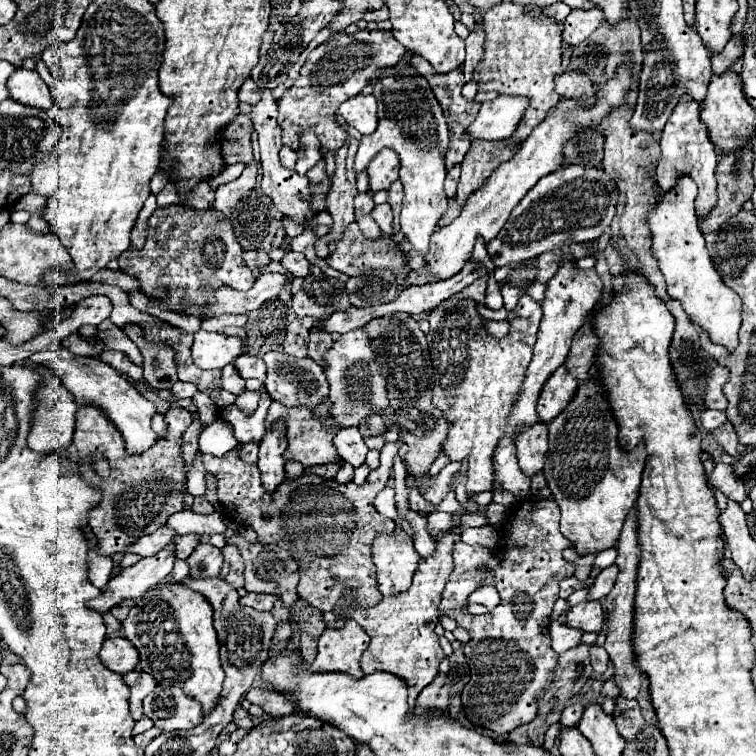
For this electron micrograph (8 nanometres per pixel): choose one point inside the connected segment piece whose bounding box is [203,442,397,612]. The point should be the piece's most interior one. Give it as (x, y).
(328, 527)

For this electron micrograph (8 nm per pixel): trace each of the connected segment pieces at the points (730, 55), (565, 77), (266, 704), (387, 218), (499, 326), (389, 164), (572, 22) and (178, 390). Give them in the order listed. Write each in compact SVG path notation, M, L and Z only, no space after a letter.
M733 36L721 52L711 54L713 72L715 72L715 74L725 72L729 66L733 66L733 62L735 62L737 58L741 58L741 38L739 38L739 36Z
M565 70L563 74L557 76L555 80L555 92L561 96L561 98L583 98L587 100L589 104L593 104L593 84L589 80L587 74L583 72L575 72L575 70Z
M251 688L245 698L251 702L251 704L257 704L261 706L267 714L271 714L273 718L281 718L281 716L287 716L287 714L293 714L295 712L295 706L279 692L271 692L271 690L263 690L263 688Z
M385 202L385 204L377 204L377 206L373 208L371 216L373 216L373 220L379 224L379 228L381 228L381 232L383 232L383 234L391 234L393 212L391 212L391 208L389 208L389 204L387 204L387 202Z
M489 320L489 322L485 322L483 326L485 326L485 330L487 330L493 338L497 338L497 340L505 338L505 336L507 336L507 332L509 332L509 322L507 322L507 320L501 320L501 322Z
M391 148L381 150L367 168L371 190L387 190L399 178L399 156Z
M591 8L591 10L571 10L569 16L565 18L565 28L563 28L563 40L571 46L579 46L583 40L589 38L589 34L601 24L603 12L601 8Z
M177 382L171 390L173 390L175 398L191 398L197 392L197 386L189 384L189 382Z

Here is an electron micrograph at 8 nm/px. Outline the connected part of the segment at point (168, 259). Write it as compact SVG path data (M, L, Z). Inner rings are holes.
M167 206L167 208L157 208L151 218L147 220L147 238L145 238L145 246L141 250L135 250L133 246L129 246L117 260L119 260L119 268L129 274L135 276L141 284L141 290L147 296L155 296L155 298L163 298L163 302L167 304L169 310L179 310L179 304L183 304L183 300L189 300L191 304L209 304L213 302L213 290L219 286L231 286L235 290L249 290L255 282L253 272L247 268L247 264L241 258L241 246L237 244L237 238L233 236L233 224L229 222L229 218L219 212L219 210L195 210L191 206Z

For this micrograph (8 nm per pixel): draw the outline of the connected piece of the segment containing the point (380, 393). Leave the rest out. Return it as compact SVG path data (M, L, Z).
M361 328L347 332L337 342L333 342L325 354L325 360L329 364L325 376L329 380L329 400L333 402L331 414L341 426L357 426L361 418L369 416L371 410L381 412L387 408L385 378L381 376L381 368L375 362L375 352L369 346L369 338Z

